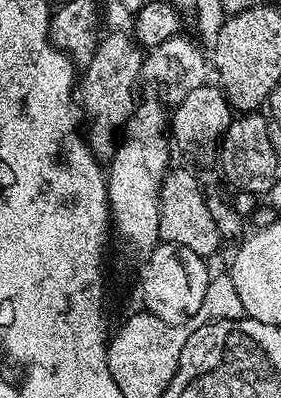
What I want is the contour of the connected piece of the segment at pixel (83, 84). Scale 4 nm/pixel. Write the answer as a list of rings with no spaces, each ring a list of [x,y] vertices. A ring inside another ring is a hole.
[[[114,31],[111,35],[103,34],[98,40],[98,48],[92,57],[92,61],[81,72],[80,78],[76,83],[76,95],[80,100],[80,111],[84,116],[84,123],[90,126],[88,130],[88,142],[90,150],[99,161],[109,161],[115,148],[119,144],[120,136],[126,128],[126,123],[133,114],[136,106],[134,99],[134,86],[142,79],[142,61],[144,58],[143,48],[139,47],[133,34],[122,31]]]

